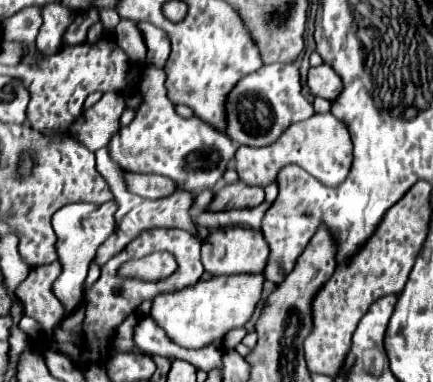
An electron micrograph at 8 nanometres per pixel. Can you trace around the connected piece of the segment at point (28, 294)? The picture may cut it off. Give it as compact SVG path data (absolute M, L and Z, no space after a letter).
M58 260L52 264L36 266L16 288L16 296L24 302L26 316L34 318L44 334L52 332L60 324L60 318L64 318L66 314L64 304L52 294L52 284L60 276L60 272L62 266Z

